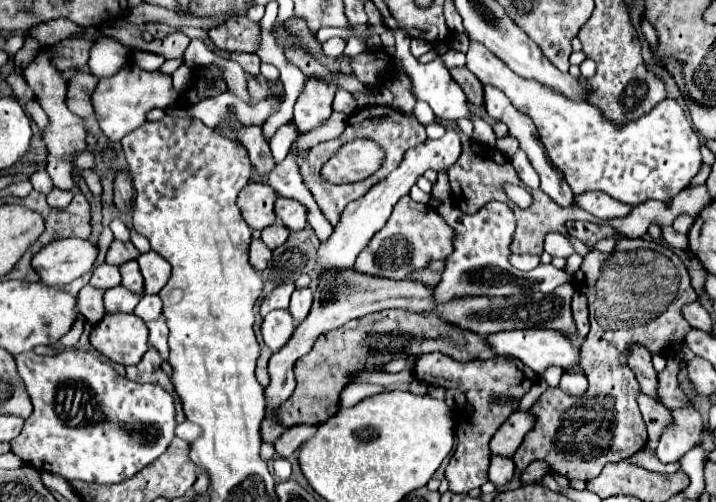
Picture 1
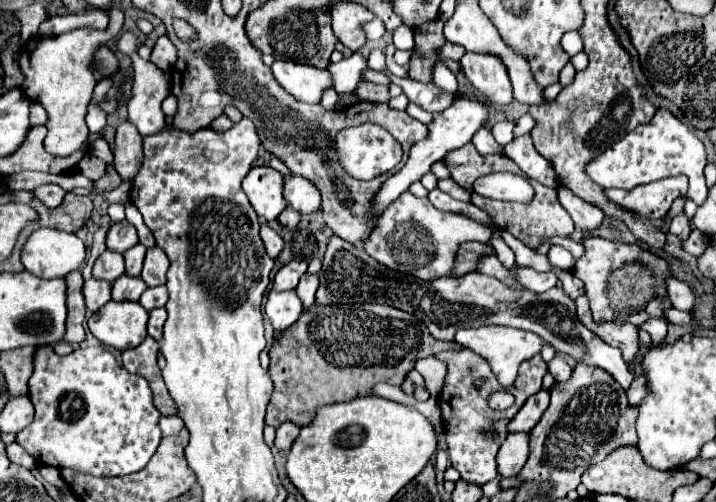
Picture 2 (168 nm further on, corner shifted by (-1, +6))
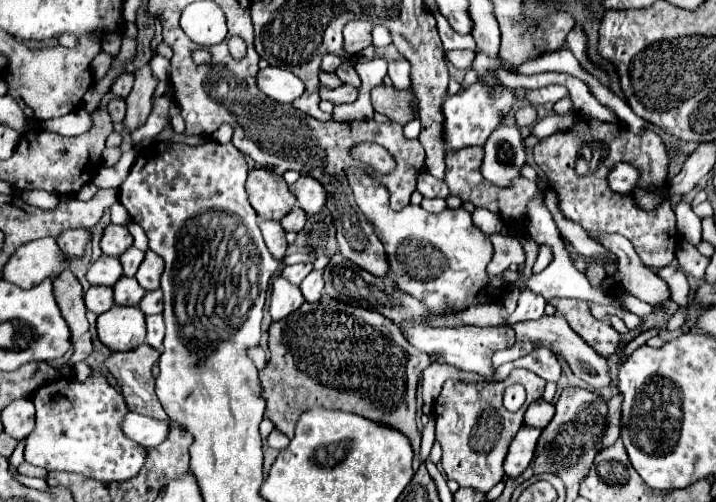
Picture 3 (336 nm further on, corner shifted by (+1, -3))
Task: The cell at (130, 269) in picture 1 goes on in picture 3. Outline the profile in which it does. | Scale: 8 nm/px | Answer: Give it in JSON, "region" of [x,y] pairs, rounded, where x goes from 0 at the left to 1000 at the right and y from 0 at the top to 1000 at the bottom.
{"region":[[[180,492],[169,512],[166,512],[169,528],[172,528],[172,548],[186,552],[200,520],[200,500],[194,500],[191,492]]]}

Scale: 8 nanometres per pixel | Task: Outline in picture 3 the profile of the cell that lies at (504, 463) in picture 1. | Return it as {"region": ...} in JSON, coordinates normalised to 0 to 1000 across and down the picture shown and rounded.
{"region":[[[728,847],[728,855],[722,859],[722,867],[714,878],[714,890],[711,890],[711,902],[705,914],[705,942],[711,950],[722,950],[736,934],[736,926],[744,914],[753,867],[756,867],[756,855]]]}

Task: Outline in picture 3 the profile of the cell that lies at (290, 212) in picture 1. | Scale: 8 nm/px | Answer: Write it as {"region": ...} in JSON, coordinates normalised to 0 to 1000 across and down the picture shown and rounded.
{"region":[[[420,349],[409,369],[404,369],[404,376],[415,392],[415,408],[420,408],[432,428],[440,428],[454,412],[457,380],[443,357],[432,357],[432,349]]]}

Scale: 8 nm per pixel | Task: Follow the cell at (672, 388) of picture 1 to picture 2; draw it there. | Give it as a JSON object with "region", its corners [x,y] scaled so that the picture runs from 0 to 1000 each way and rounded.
{"region":[[[892,745],[892,749],[887,753],[887,761],[881,765],[881,773],[876,777],[876,789],[878,789],[881,809],[892,809],[892,805],[895,805],[895,797],[901,793],[906,779],[908,775],[902,753],[898,745]]]}

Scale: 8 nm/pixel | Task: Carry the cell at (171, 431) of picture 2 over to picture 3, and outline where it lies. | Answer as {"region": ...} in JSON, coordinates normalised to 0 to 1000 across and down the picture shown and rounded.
{"region":[[[177,823],[169,839],[169,859],[200,890],[216,890],[236,863],[236,847],[230,839],[219,839],[194,823]]]}

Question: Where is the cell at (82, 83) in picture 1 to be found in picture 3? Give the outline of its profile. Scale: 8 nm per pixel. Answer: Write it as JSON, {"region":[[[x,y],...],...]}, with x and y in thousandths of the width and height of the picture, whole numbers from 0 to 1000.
{"region":[[[159,195],[149,209],[149,219],[159,245],[169,245],[176,229],[176,203],[173,197]]]}

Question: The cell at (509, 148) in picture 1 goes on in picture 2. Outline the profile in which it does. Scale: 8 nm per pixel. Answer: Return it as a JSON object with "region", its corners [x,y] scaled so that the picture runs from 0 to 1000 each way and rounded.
{"region":[[[730,227],[730,231],[725,235],[725,243],[722,243],[722,251],[719,251],[716,267],[719,267],[719,271],[730,271],[730,267],[739,267],[744,251],[747,251],[747,239],[744,239],[739,227]]]}

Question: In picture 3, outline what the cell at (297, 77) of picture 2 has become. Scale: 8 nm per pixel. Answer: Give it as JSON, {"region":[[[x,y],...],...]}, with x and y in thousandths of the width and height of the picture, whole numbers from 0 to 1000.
{"region":[[[381,129],[362,137],[359,173],[365,185],[370,185],[387,205],[406,205],[409,197],[420,193],[426,181],[426,165],[420,165],[415,149]]]}

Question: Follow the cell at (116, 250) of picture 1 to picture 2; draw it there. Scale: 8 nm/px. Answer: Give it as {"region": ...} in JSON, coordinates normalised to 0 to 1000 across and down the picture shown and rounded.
{"region":[[[175,438],[175,442],[163,442],[152,454],[149,462],[149,494],[158,502],[172,506],[175,498],[180,498],[183,490],[189,490],[191,478],[191,462],[189,454]]]}

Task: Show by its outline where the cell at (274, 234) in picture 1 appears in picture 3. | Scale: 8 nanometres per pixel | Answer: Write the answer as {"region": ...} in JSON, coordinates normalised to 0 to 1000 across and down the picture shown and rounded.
{"region":[[[412,412],[392,436],[392,448],[398,460],[420,460],[426,452],[426,440],[429,440],[429,424],[420,412]]]}

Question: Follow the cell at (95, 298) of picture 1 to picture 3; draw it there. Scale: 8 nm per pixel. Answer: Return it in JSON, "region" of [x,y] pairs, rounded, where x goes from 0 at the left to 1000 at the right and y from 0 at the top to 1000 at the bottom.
{"region":[[[135,568],[135,572],[124,572],[124,580],[119,584],[119,608],[124,620],[130,620],[133,627],[141,627],[147,620],[152,620],[161,608],[158,596],[158,576],[147,572],[147,568]]]}

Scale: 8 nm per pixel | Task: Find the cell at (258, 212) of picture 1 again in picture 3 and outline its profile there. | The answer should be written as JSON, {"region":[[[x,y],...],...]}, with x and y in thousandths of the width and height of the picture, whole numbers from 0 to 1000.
{"region":[[[376,337],[348,341],[345,380],[351,412],[367,436],[390,440],[412,412],[412,392],[398,357]]]}

